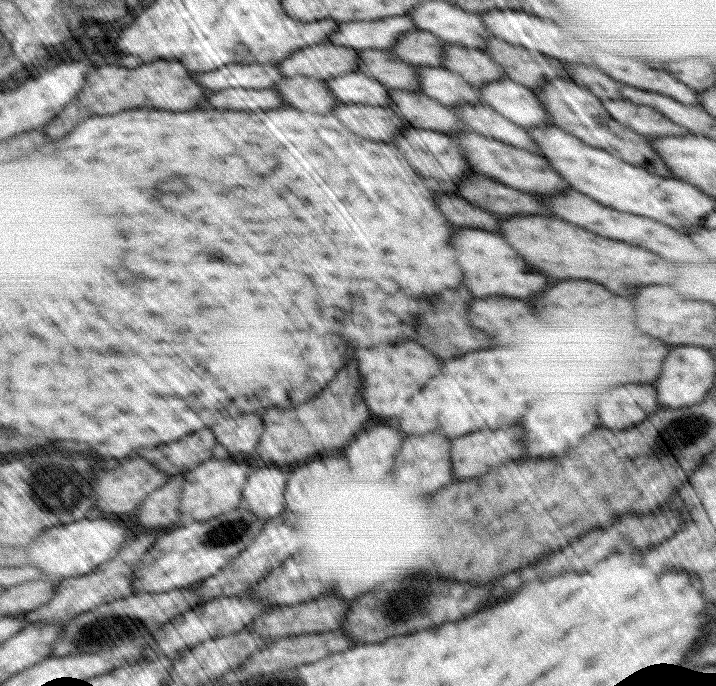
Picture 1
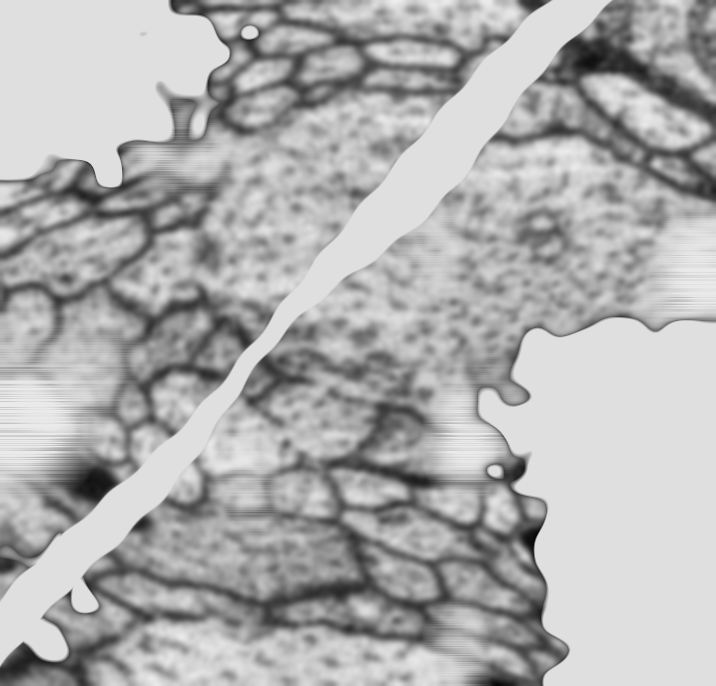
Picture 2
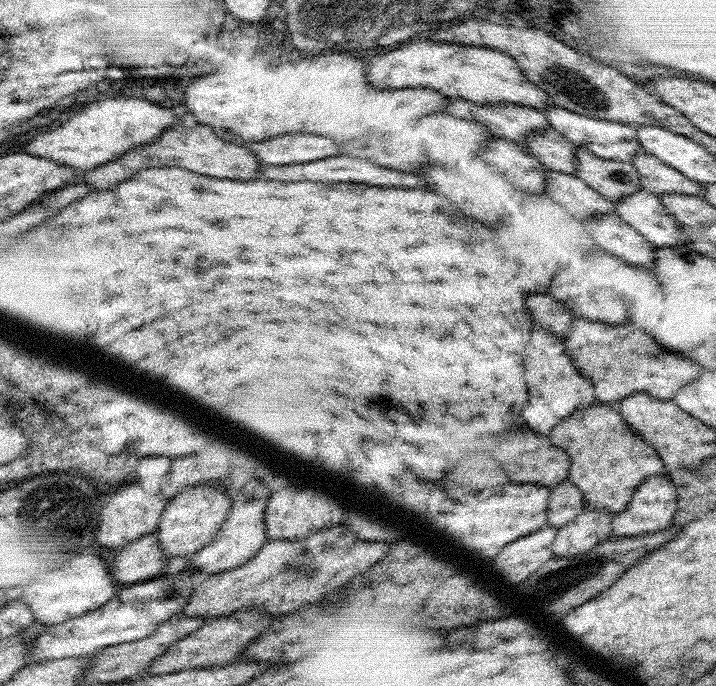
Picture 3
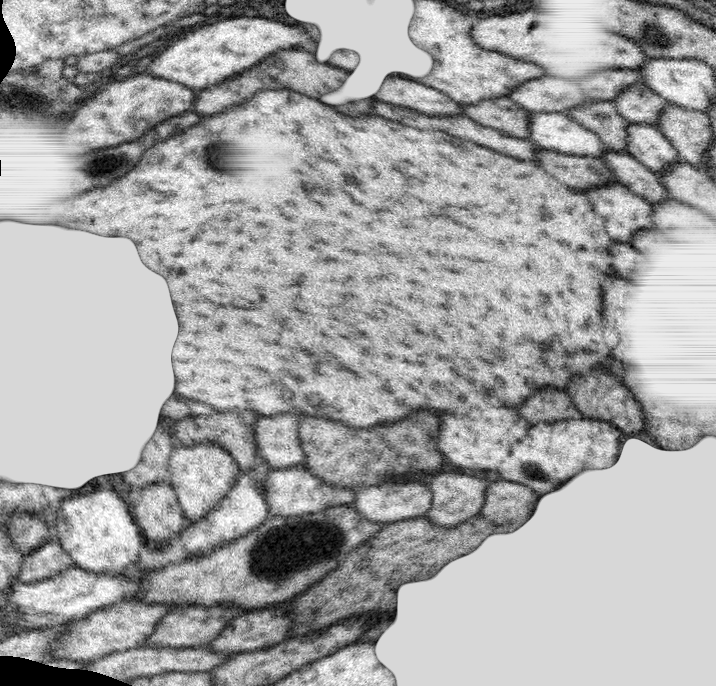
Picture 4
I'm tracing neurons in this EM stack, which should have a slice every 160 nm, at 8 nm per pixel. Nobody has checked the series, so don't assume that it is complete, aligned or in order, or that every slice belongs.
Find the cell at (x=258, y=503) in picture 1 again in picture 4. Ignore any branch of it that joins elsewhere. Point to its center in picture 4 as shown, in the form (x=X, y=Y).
(x=245, y=507)

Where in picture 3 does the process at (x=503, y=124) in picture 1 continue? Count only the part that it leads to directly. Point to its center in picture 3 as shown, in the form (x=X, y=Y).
(x=609, y=232)

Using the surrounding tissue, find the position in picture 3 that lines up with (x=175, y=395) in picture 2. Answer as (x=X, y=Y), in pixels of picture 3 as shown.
(x=515, y=492)

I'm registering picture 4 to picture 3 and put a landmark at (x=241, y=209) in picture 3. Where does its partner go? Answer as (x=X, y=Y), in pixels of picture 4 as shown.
(x=327, y=135)

